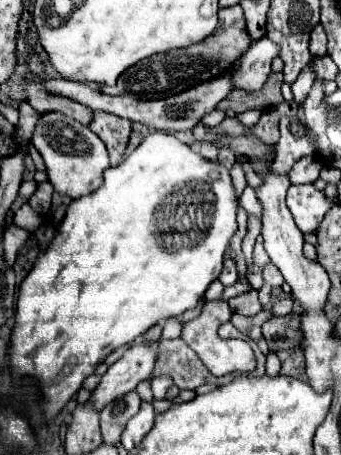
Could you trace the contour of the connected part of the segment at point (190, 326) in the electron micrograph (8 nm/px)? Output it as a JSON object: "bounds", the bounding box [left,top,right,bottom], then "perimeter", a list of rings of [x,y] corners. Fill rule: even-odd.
{"bounds":[181,300,255,376],"perimeter":[[[225,300],[205,302],[201,314],[195,320],[189,320],[183,326],[181,338],[197,352],[197,356],[201,358],[201,362],[207,366],[207,370],[213,376],[225,376],[225,374],[231,374],[231,372],[245,374],[245,372],[251,372],[255,368],[255,356],[253,356],[253,350],[247,342],[243,342],[243,340],[221,340],[217,336],[217,328],[221,324],[229,322],[229,318],[231,318],[231,308]]]}

